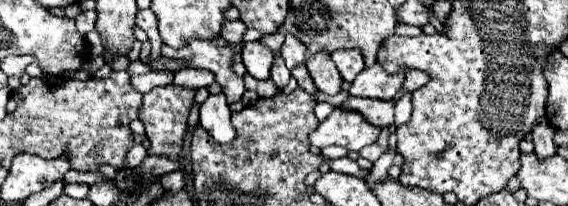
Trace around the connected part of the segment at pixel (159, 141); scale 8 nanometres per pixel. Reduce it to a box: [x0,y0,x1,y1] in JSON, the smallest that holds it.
[140,85,196,159]

